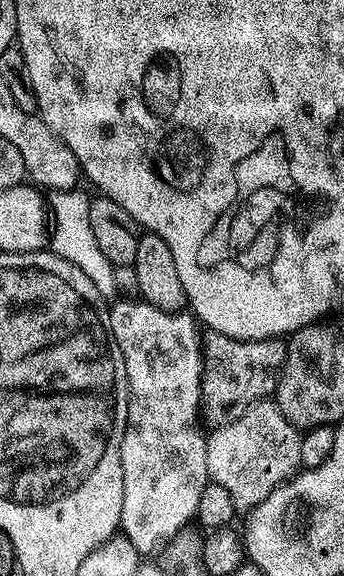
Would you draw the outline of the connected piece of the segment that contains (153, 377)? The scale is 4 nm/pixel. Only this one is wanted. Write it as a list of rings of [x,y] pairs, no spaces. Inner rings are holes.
[[[125,297],[120,301],[114,302],[109,309],[111,333],[119,345],[119,353],[123,353],[123,365],[127,369],[127,381],[129,382],[129,408],[127,409],[127,421],[125,422],[123,441],[121,442],[123,513],[121,514],[120,530],[123,532],[125,538],[131,541],[131,545],[135,545],[138,556],[145,557],[145,555],[151,554],[153,550],[154,554],[158,549],[164,547],[168,539],[175,537],[175,533],[179,533],[184,527],[190,526],[196,520],[200,497],[203,496],[204,487],[211,480],[209,478],[209,470],[207,469],[207,445],[205,444],[207,435],[203,430],[202,424],[199,422],[199,416],[201,415],[201,364],[203,362],[203,352],[201,350],[199,331],[197,335],[198,324],[195,322],[192,314],[155,309],[155,305],[151,305],[150,303],[144,301],[132,303],[129,299],[132,298]]]

